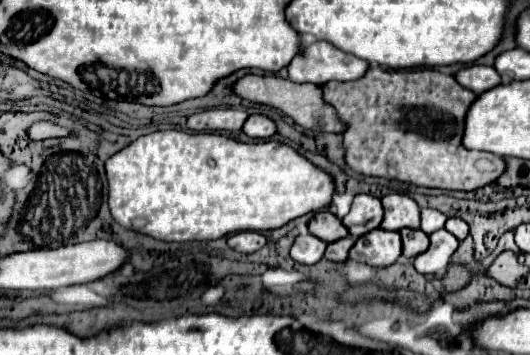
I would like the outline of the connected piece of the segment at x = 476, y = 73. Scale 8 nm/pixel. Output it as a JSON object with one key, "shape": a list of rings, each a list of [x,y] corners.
{"shape":[[[470,65],[462,71],[458,71],[456,77],[458,77],[460,85],[474,91],[476,95],[482,95],[484,91],[490,91],[502,83],[498,71],[494,67],[486,67],[486,65]]]}

